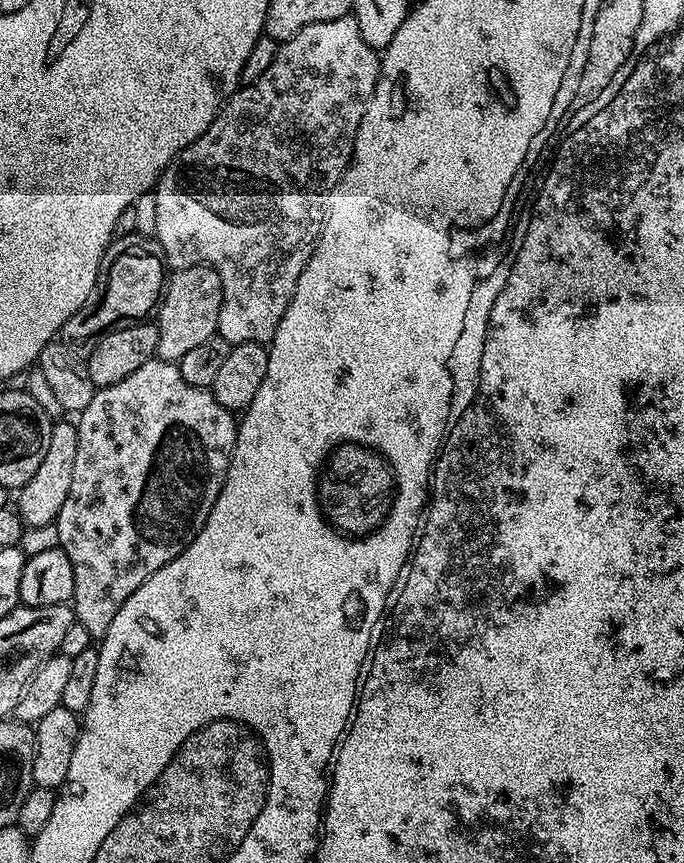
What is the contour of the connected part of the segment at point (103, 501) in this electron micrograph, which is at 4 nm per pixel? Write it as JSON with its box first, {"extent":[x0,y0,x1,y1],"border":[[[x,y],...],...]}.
{"extent":[56,358,238,641],"border":[[[153,358],[148,360],[130,378],[122,378],[122,382],[114,382],[114,386],[97,388],[94,398],[90,398],[90,406],[78,413],[75,421],[78,430],[78,454],[74,457],[74,478],[70,482],[70,494],[66,494],[66,502],[62,502],[62,510],[56,519],[58,526],[58,538],[60,549],[70,558],[70,566],[74,566],[74,594],[71,598],[71,605],[74,609],[75,623],[86,626],[86,630],[92,636],[93,641],[103,640],[106,630],[110,630],[110,622],[114,622],[114,614],[122,610],[126,598],[142,586],[166,562],[178,558],[190,542],[194,542],[196,535],[202,530],[218,494],[222,490],[224,480],[228,477],[228,467],[232,451],[236,445],[236,430],[238,420],[233,413],[229,412],[215,400],[211,391],[198,386],[190,386],[186,378],[182,378],[179,367],[173,361]]]}

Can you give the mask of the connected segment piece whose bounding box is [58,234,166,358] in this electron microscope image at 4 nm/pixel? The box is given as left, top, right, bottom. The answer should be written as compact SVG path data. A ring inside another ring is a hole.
M139 234L116 236L104 252L90 298L62 325L59 343L76 356L87 358L106 334L145 323L157 311L165 291L166 265L160 243Z

